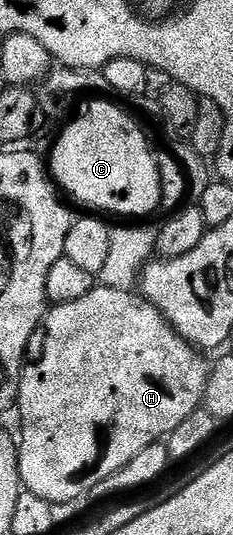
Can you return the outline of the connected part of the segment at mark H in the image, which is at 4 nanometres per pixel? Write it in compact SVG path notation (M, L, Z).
M94 286L87 297L79 297L79 301L58 303L48 308L43 320L43 335L45 331L45 348L41 351L37 363L30 362L21 372L21 384L17 386L16 410L21 410L21 439L19 435L19 450L17 464L21 470L21 482L24 490L35 493L35 497L43 497L48 503L64 505L80 495L85 496L88 491L95 489L99 481L107 481L111 473L119 473L139 449L147 449L147 445L164 440L187 417L191 417L202 406L202 399L207 389L208 377L211 368L210 360L198 348L190 345L186 339L177 334L177 330L165 320L163 313L155 309L140 294L133 291L120 292L118 289L109 289L103 286Z

